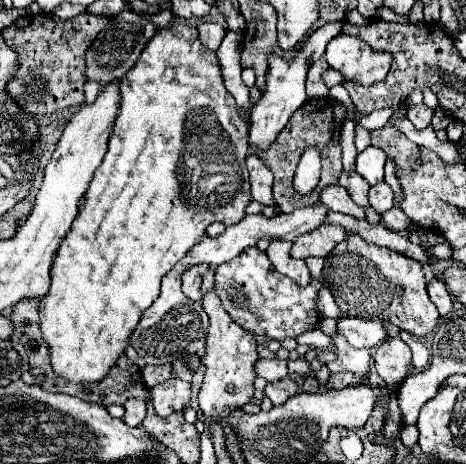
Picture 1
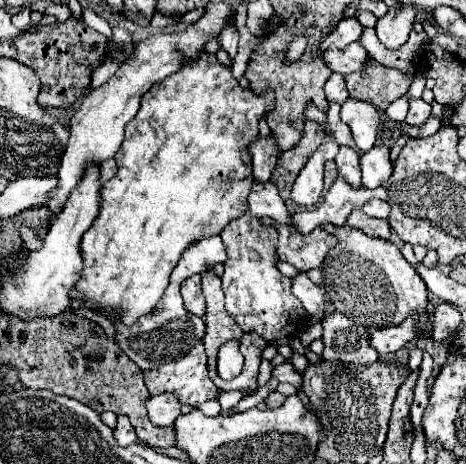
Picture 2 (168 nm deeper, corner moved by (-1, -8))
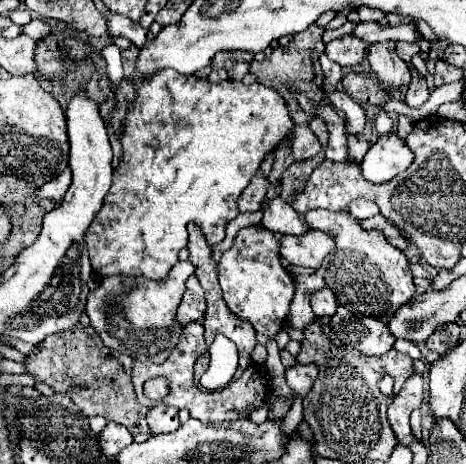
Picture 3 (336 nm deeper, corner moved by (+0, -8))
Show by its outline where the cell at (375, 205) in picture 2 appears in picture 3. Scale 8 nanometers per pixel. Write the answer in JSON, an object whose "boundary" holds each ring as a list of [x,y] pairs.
{"boundary":[[[353,200],[351,206],[349,206],[349,212],[361,220],[361,218],[369,218],[369,216],[375,216],[379,214],[379,208],[375,202],[369,202],[369,200]]]}

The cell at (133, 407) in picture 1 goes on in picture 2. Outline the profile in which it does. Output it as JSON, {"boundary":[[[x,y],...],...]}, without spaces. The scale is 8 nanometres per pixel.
{"boundary":[[[118,416],[118,426],[114,430],[114,438],[120,446],[130,446],[132,442],[136,442],[136,432],[134,432],[130,420],[126,420],[126,416]]]}

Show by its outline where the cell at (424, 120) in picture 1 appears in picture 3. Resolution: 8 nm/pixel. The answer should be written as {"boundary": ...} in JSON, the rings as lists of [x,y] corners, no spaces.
{"boundary":[[[413,74],[411,84],[407,88],[407,104],[411,108],[419,108],[419,106],[423,106],[427,102],[427,98],[429,98],[429,90],[427,90],[425,80]]]}

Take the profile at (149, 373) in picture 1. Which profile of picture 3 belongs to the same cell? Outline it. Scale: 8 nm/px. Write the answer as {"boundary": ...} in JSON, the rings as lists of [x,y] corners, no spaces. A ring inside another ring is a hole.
{"boundary":[[[193,322],[193,324],[187,324],[183,328],[183,334],[181,334],[181,342],[175,346],[175,350],[169,354],[169,358],[163,362],[163,364],[151,364],[151,362],[135,362],[133,364],[133,384],[135,384],[135,394],[137,394],[137,400],[151,408],[155,406],[157,402],[163,402],[163,404],[169,404],[169,406],[175,406],[175,408],[187,408],[191,412],[193,418],[201,420],[201,422],[223,422],[223,420],[237,420],[237,418],[247,418],[251,410],[259,408],[259,404],[263,402],[265,394],[269,392],[269,384],[267,384],[267,378],[263,374],[259,374],[255,368],[247,368],[243,372],[243,376],[239,380],[231,380],[225,388],[221,390],[203,390],[195,384],[193,380],[193,366],[195,366],[195,360],[197,356],[201,356],[201,352],[205,350],[205,340],[203,340],[203,326]],[[155,376],[163,376],[169,384],[169,394],[161,400],[149,400],[145,394],[143,394],[143,384]]]}

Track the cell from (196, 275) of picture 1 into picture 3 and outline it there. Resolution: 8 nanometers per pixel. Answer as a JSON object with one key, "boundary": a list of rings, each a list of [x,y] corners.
{"boundary":[[[191,276],[185,286],[187,286],[187,290],[185,290],[183,300],[179,304],[177,318],[183,324],[191,324],[191,322],[203,318],[203,314],[205,314],[205,294],[203,294],[203,288],[195,276]]]}

